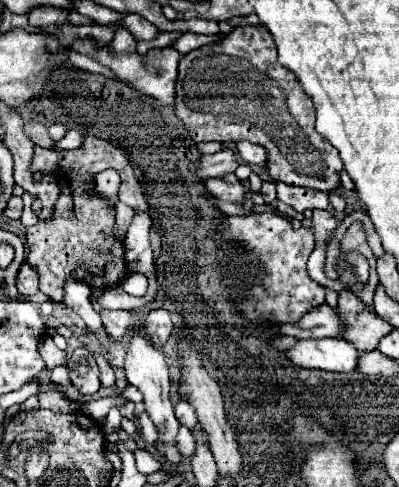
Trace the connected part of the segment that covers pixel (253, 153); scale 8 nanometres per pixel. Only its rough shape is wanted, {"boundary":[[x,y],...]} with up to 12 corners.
{"boundary":[[237,142],[243,164],[265,164],[267,152],[259,144]]}

